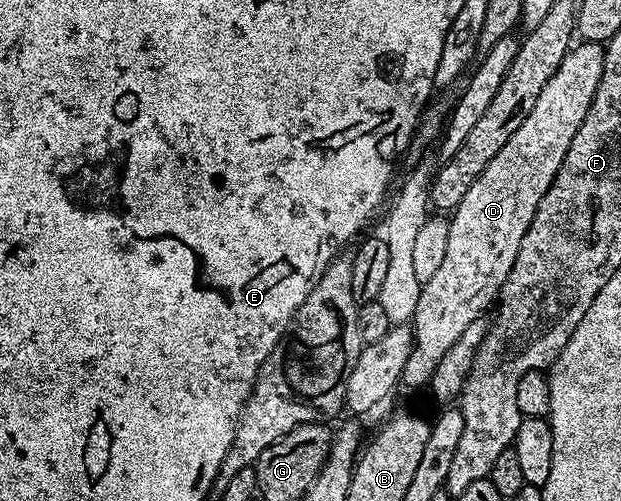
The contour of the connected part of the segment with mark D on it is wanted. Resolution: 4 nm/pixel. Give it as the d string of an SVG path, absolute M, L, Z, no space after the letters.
M581 41L570 46L563 65L543 85L523 125L491 158L452 212L448 220L447 253L435 277L421 284L419 305L411 320L414 350L401 374L404 386L421 387L424 383L426 386L445 354L463 337L467 325L482 318L485 310L494 306L515 265L519 245L523 245L523 233L527 233L539 201L551 189L559 165L563 165L563 157L567 157L567 149L571 149L571 141L575 141L575 133L579 133L579 125L583 125L583 117L591 109L595 89L599 89L603 77L604 60L602 44Z

